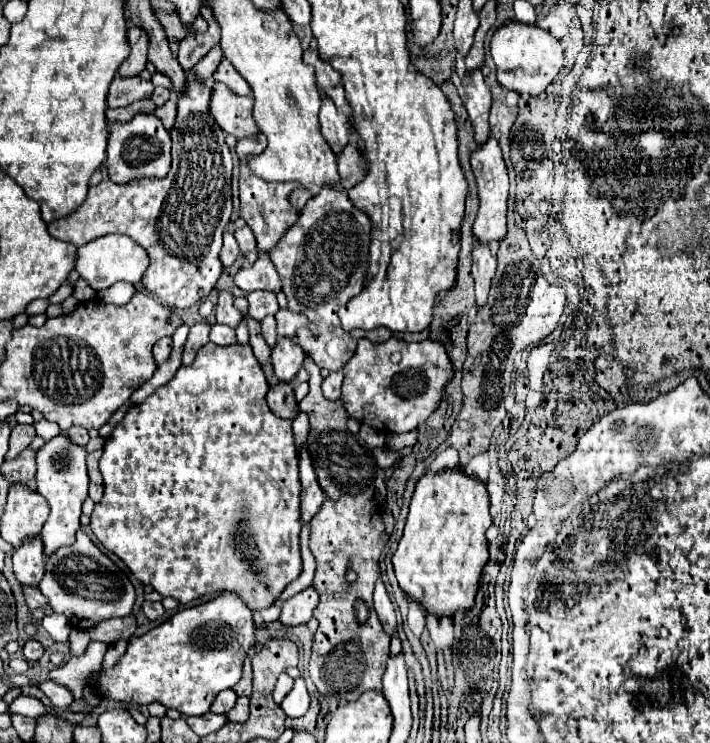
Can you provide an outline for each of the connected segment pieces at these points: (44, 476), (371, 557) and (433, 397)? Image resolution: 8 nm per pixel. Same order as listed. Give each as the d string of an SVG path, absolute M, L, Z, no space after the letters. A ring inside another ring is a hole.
M63 433L51 441L47 441L37 451L37 493L43 495L51 507L49 517L43 525L41 539L45 545L45 553L51 555L55 549L71 545L75 541L75 533L81 527L81 503L87 497L87 467L85 467L85 447L71 443Z
M369 487L355 497L343 495L339 501L327 499L309 525L309 549L317 561L313 585L319 593L319 605L313 609L319 627L313 637L309 673L321 695L355 701L363 691L381 691L381 675L385 673L385 659L389 657L389 637L373 609L379 555L389 539L375 501L375 489ZM347 565L359 575L355 585L345 581Z
M361 339L355 355L343 367L343 373L345 373L345 381L343 381L341 399L345 401L345 409L349 417L381 433L407 433L411 429L417 429L421 423L425 423L427 417L439 407L443 389L453 379L455 371L445 347L439 341L427 339L421 343L407 343L403 339L389 339L385 343L371 343L367 339Z

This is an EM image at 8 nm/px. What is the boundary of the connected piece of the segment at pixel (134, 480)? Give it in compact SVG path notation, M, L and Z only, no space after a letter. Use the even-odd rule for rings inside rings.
M207 343L197 351L195 361L189 367L179 367L175 377L165 383L163 387L155 389L143 403L129 407L125 419L117 423L111 437L103 447L103 455L99 461L99 471L103 475L103 497L95 505L91 513L91 531L99 539L99 543L115 553L131 573L145 585L151 585L161 597L173 597L179 603L191 603L209 593L223 593L231 591L239 595L251 611L259 611L271 607L281 591L299 577L301 573L301 555L299 555L299 469L297 469L297 455L295 455L295 441L291 431L291 421L275 417L265 401L267 379L251 351L249 345L229 345L219 347L215 343Z

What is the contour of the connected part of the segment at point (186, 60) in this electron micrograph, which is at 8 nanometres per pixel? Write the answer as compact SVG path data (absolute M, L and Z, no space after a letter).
M207 13L205 21L209 23L209 29L199 35L185 35L185 39L179 43L179 65L183 71L189 71L199 59L203 59L211 47L219 43L219 27L211 13Z

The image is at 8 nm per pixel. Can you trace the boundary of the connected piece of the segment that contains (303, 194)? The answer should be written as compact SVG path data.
M299 187L299 189L295 189L295 191L291 193L289 201L291 201L291 205L293 205L293 207L303 209L303 207L305 207L305 203L309 201L309 197L313 197L313 195L309 195L309 191L305 191L303 187Z

